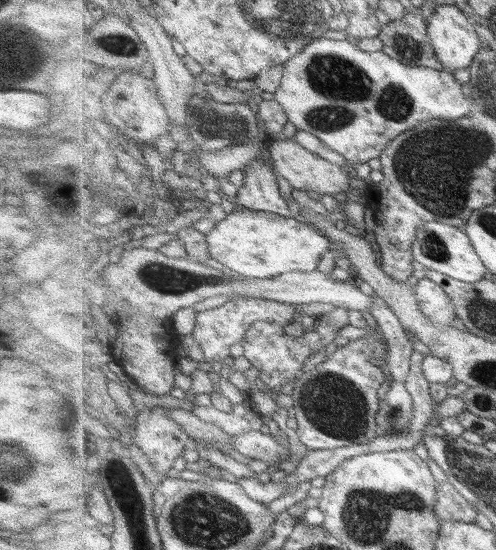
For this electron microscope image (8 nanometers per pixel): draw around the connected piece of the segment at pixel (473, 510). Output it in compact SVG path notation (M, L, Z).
M451 481L438 482L437 515L442 523L458 520L475 524L479 510Z

